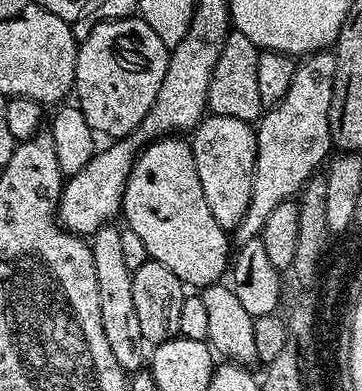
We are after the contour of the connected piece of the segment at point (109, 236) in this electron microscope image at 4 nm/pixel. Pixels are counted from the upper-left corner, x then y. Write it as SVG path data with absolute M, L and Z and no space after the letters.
M115 223L103 224L91 233L90 243L94 254L94 274L98 277L98 303L102 309L102 330L106 330L106 342L118 358L118 366L131 374L141 371L146 364L146 341L138 326L138 314L134 311L134 286L132 273L126 266L122 251L122 231Z

